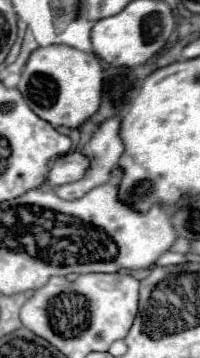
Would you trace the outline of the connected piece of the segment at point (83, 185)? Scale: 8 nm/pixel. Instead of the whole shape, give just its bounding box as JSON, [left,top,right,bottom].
[55,118,125,200]

